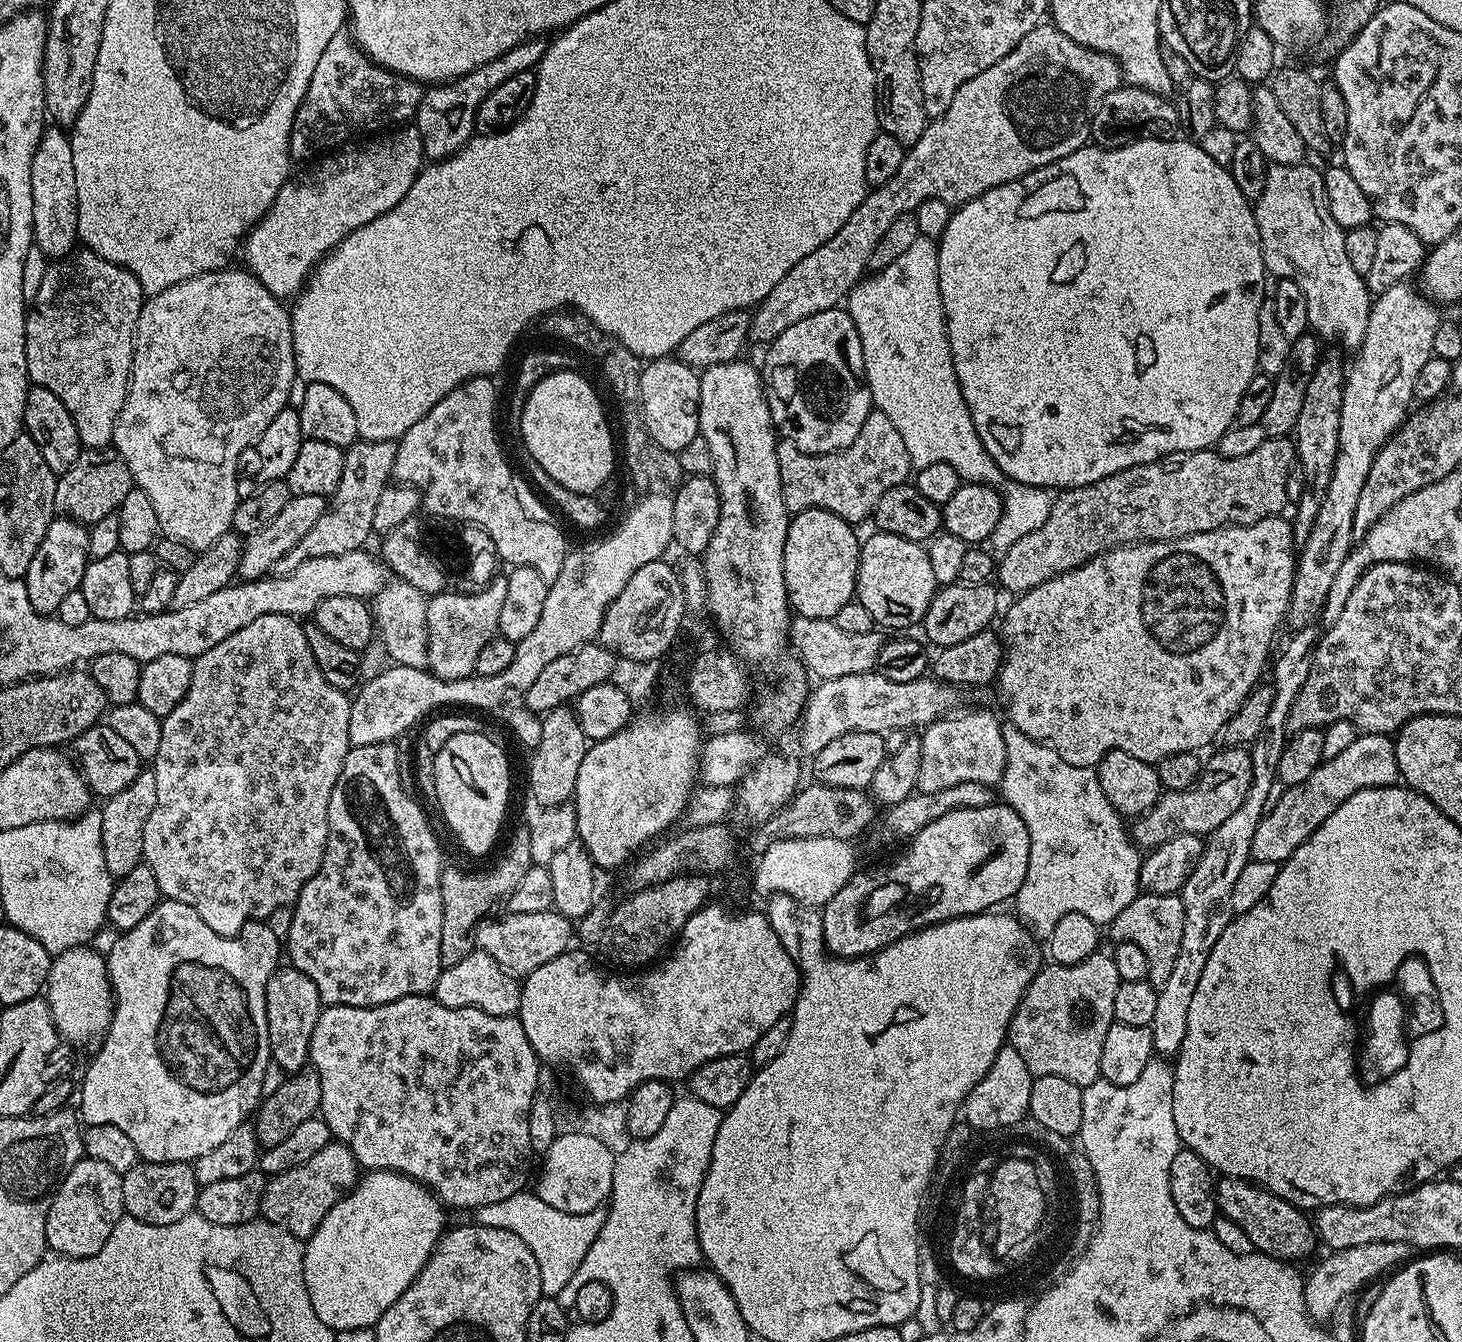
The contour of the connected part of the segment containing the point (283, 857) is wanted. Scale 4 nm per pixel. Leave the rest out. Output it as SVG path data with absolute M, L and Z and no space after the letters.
M262 614L262 618L254 618L254 622L250 622L250 626L242 626L242 630L237 630L234 634L230 634L230 638L218 642L218 646L213 646L212 649L206 650L206 654L202 654L192 660L190 690L186 692L186 698L182 698L182 702L178 702L178 706L174 706L174 710L170 710L170 714L162 717L160 722L162 726L162 742L158 746L158 754L150 768L150 771L154 774L154 782L158 782L158 790L156 791L154 810L150 810L150 818L146 818L146 826L142 830L142 846L144 847L142 860L143 863L150 866L150 870L154 870L154 878L158 878L161 897L177 900L186 906L190 906L190 910L194 910L194 914L198 914L198 918L202 918L202 922L206 922L206 926L210 926L210 930L214 930L214 934L222 934L233 938L241 935L245 924L267 921L268 916L274 914L274 910L287 908L295 904L302 886L306 886L306 882L310 882L310 878L314 878L314 874L322 866L322 858L326 850L326 842L328 841L330 794L334 790L334 782L338 782L338 774L342 774L342 762L346 762L346 754L350 747L351 705L352 701L349 693L330 686L330 682L326 682L326 678L322 678L322 670L318 670L318 662L314 662L314 654L310 654L310 642L306 642L304 624L294 616Z

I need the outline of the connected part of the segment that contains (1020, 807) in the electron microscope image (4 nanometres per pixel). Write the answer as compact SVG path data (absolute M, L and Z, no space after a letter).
M1011 726L1004 728L1004 742L1006 766L998 788L1003 803L1009 804L1018 818L1022 818L1030 834L1026 878L1014 897L1015 915L1040 938L1047 938L1056 923L1071 912L1086 914L1090 922L1101 926L1111 925L1112 920L1118 918L1118 914L1122 914L1122 910L1126 910L1136 896L1141 895L1142 852L1130 839L1129 829L1128 832L1124 829L1125 821L1120 813L1106 798L1106 794L1102 794L1096 769L1074 766L1058 758L1053 748L1047 748Z

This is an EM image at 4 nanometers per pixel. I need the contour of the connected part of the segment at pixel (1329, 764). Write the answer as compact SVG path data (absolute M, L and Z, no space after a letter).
M1360 734L1356 741L1342 750L1342 754L1325 760L1306 778L1306 782L1298 782L1283 789L1284 793L1275 797L1274 803L1258 822L1258 830L1254 830L1252 843L1252 859L1258 862L1274 862L1283 864L1350 798L1350 794L1358 794L1358 790L1367 788L1390 788L1400 780L1396 745L1391 735Z

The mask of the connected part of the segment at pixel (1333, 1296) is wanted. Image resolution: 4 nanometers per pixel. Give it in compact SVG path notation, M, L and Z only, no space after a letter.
M1370 1242L1370 1246L1354 1246L1350 1250L1328 1254L1304 1280L1304 1301L1309 1316L1313 1321L1324 1322L1320 1320L1326 1319L1351 1292L1352 1295L1359 1293L1365 1285L1375 1281L1372 1280L1375 1276L1383 1277L1389 1270L1403 1265L1409 1256L1410 1249L1406 1242Z

